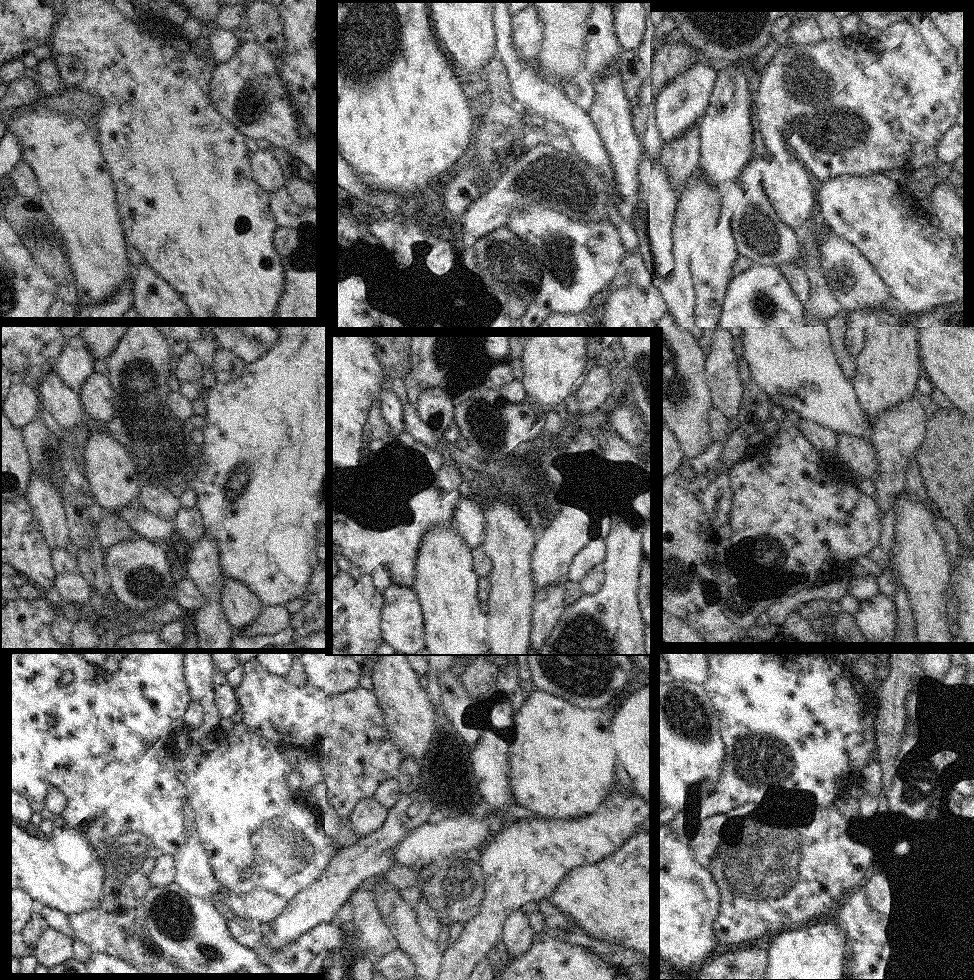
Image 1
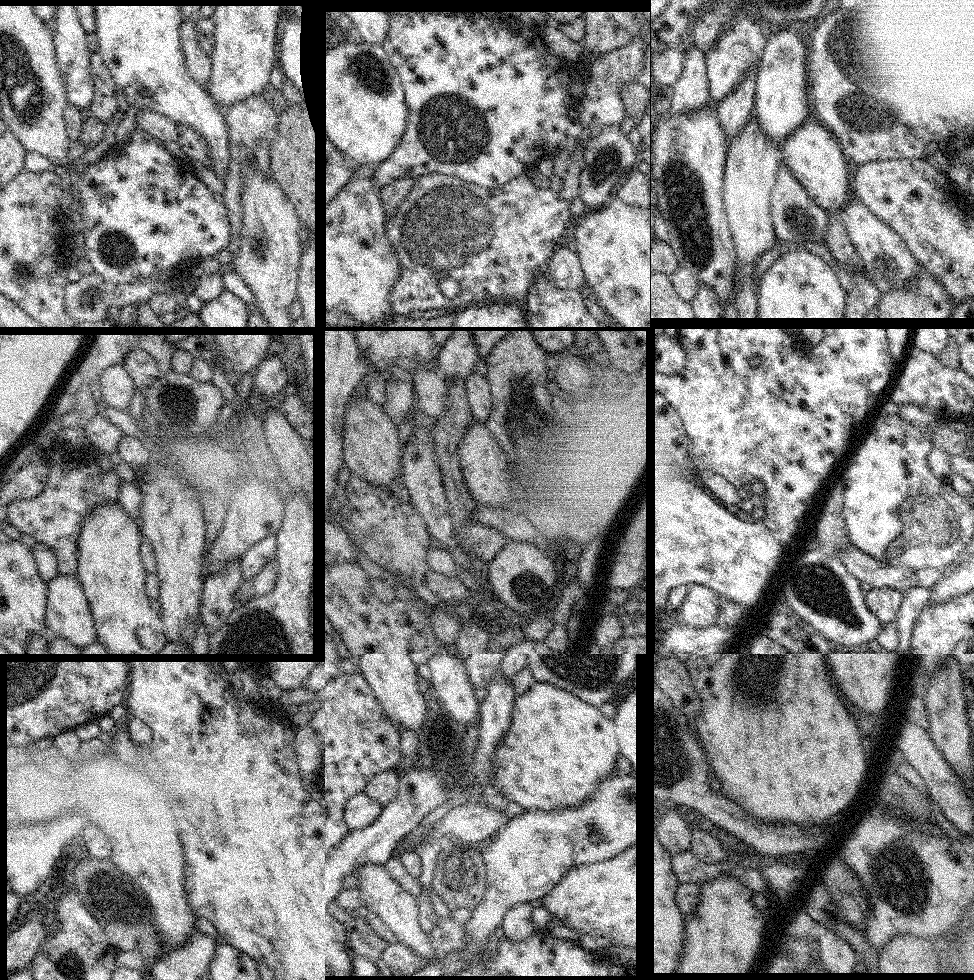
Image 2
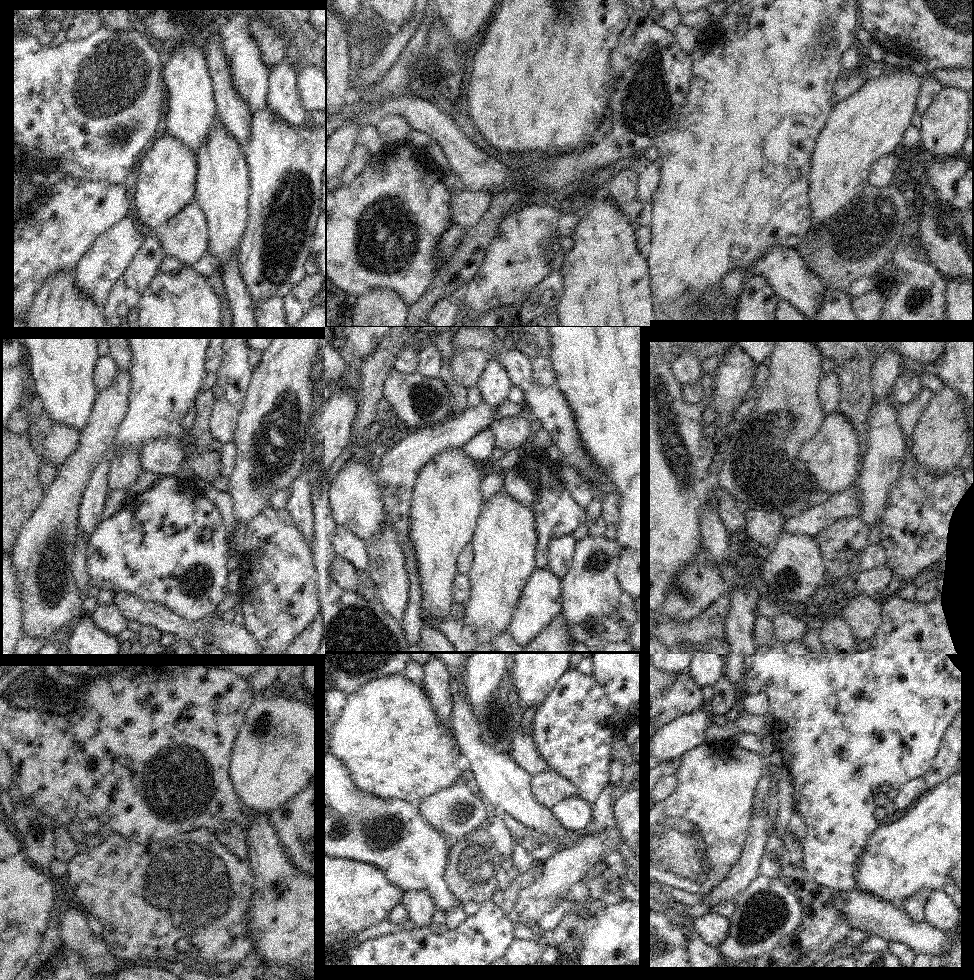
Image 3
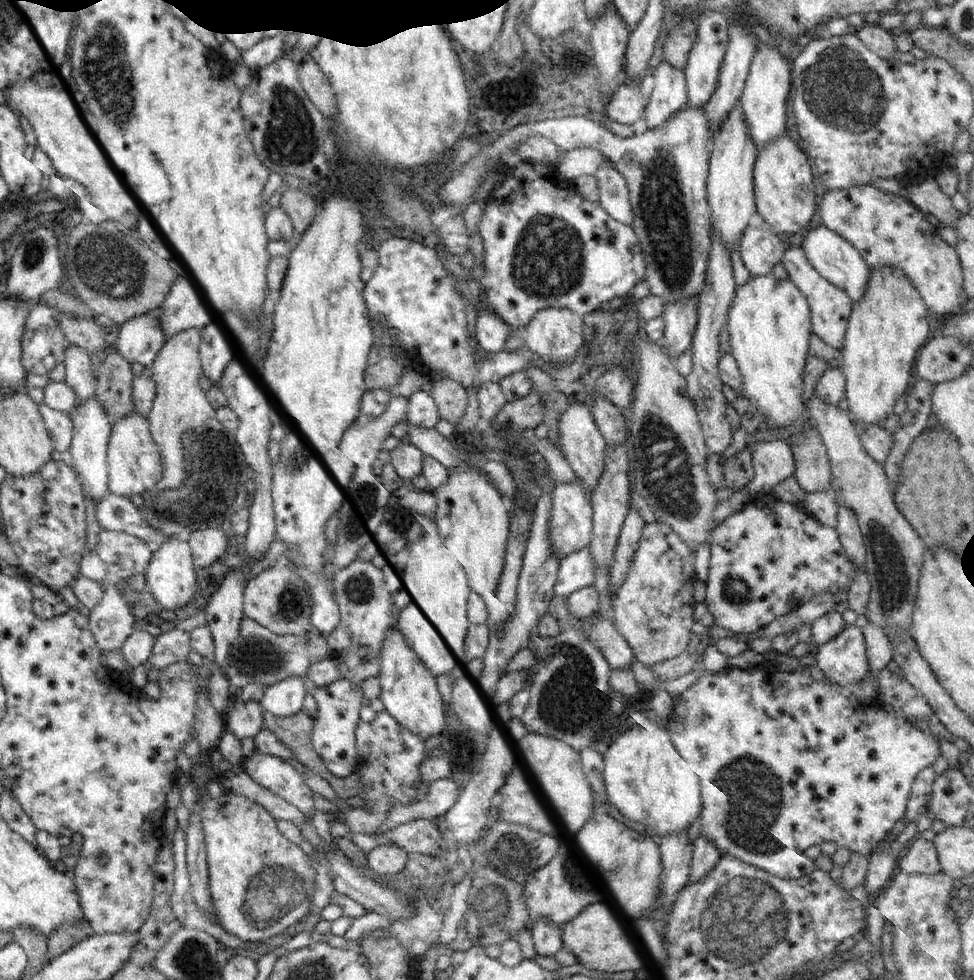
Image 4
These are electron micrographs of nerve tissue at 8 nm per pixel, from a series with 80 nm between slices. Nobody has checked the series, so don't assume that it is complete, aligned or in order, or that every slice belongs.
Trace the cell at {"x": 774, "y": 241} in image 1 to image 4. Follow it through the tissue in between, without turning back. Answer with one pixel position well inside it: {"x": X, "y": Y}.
{"x": 761, "y": 250}

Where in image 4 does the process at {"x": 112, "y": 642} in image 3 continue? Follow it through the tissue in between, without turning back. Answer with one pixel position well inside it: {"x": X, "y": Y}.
{"x": 843, "y": 659}

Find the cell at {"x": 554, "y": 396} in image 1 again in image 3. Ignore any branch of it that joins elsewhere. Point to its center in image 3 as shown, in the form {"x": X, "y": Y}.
{"x": 379, "y": 315}

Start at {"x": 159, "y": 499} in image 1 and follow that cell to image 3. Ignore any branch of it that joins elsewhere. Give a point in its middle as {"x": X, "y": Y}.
{"x": 763, "y": 527}

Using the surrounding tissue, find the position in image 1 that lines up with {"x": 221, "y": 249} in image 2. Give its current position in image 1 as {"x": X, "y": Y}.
{"x": 870, "y": 548}

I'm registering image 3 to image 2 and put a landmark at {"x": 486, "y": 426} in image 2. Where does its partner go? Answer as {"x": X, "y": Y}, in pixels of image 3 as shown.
{"x": 823, "y": 428}

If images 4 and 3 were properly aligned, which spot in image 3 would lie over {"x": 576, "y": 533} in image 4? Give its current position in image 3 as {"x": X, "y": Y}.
{"x": 343, "y": 501}

